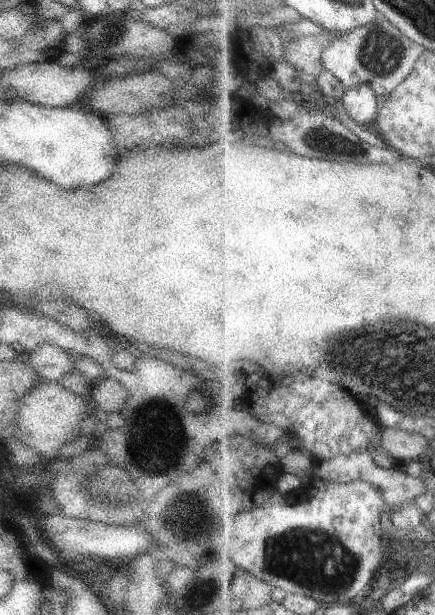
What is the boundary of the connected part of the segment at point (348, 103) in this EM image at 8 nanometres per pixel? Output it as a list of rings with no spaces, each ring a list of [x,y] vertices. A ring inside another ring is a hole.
[[[368,84],[347,89],[340,102],[341,109],[356,123],[370,129],[380,110],[377,95]]]

